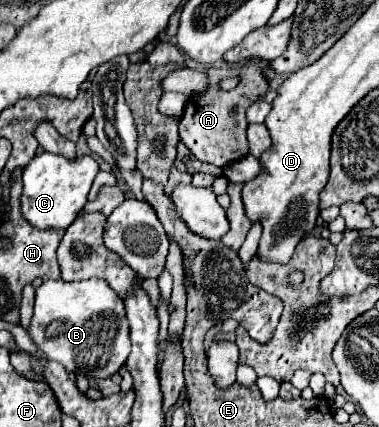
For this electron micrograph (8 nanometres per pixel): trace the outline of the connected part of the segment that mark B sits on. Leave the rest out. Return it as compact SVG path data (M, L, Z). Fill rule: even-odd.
M98 278L82 282L46 280L40 288L36 288L28 334L48 360L56 360L66 368L66 372L84 374L90 380L110 378L122 368L130 354L124 302L118 300L118 294L114 294L104 280ZM52 322L54 328L48 328Z

